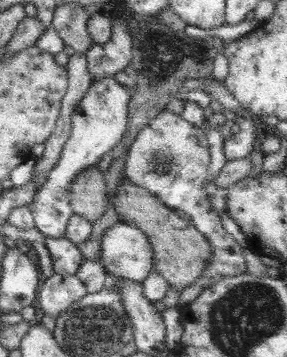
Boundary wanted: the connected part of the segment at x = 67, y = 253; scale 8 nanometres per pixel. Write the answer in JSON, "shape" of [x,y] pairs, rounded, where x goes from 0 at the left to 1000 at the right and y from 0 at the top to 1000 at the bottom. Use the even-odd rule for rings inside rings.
{"shape":[[[146,658],[146,675],[178,706],[192,756],[202,765],[268,768],[293,734],[296,717],[279,692],[226,661],[181,667]]]}

